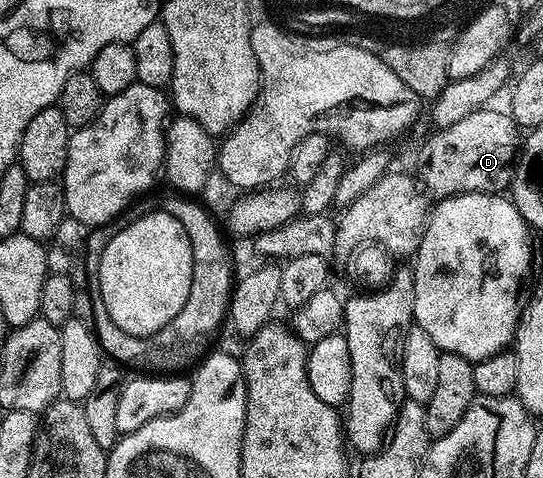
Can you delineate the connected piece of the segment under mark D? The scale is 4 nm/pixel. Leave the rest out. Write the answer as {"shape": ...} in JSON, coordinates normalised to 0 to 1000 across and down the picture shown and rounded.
{"shape":[[[904,222],[884,226],[862,251],[803,274],[796,293],[773,305],[761,368],[788,412],[812,421],[853,402],[919,406],[939,395],[959,318],[959,276],[932,232],[910,234],[908,228]]]}

